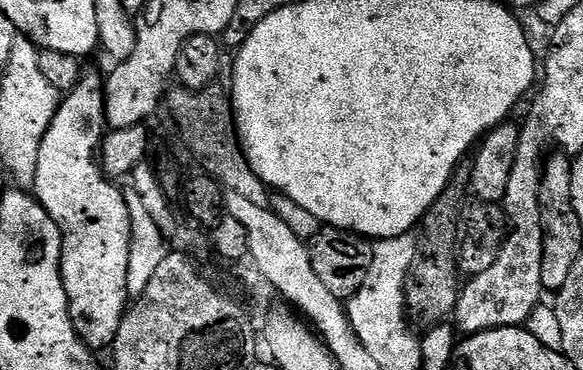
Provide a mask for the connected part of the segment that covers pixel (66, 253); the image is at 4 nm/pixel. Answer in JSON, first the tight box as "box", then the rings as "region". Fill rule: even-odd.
{"box":[32,71,130,350],"region":[[[81,71],[78,86],[74,86],[74,90],[70,90],[61,99],[58,110],[54,114],[54,122],[50,122],[50,130],[46,130],[46,134],[42,138],[42,150],[38,150],[38,170],[36,177],[32,183],[34,195],[40,201],[40,205],[46,210],[46,214],[50,214],[50,218],[54,218],[54,222],[60,228],[62,243],[60,246],[60,277],[64,279],[64,289],[66,290],[66,298],[68,299],[68,309],[72,315],[72,325],[74,330],[80,336],[80,341],[87,344],[93,350],[99,348],[107,349],[111,345],[113,338],[118,334],[118,326],[122,322],[124,313],[130,304],[128,295],[128,287],[126,286],[126,270],[130,266],[130,214],[126,210],[126,202],[124,201],[124,193],[118,187],[115,188],[113,181],[105,176],[100,168],[98,153],[100,151],[100,141],[106,135],[106,121],[104,118],[104,82],[105,77],[99,76],[96,72]]]}

